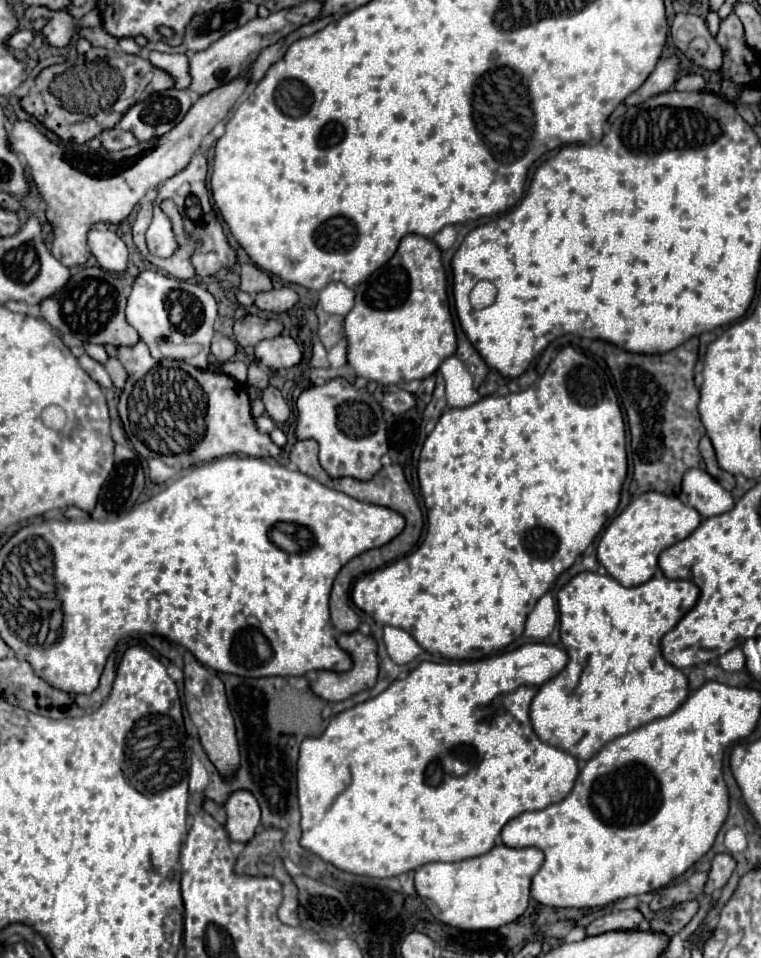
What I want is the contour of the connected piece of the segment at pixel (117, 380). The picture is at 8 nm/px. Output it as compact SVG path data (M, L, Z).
M110 357L108 365L106 365L106 371L110 373L110 377L112 377L112 383L114 383L114 387L122 389L122 387L124 387L124 383L126 383L126 371L124 371L122 363L120 363L120 361L116 359L116 357Z

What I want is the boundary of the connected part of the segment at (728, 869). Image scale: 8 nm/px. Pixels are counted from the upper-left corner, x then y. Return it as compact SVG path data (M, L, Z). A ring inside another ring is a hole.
M728 853L716 855L714 861L712 861L712 869L708 873L708 881L706 881L704 893L708 893L708 895L718 893L728 883L728 879L730 879L734 869L736 869L736 861L734 861L732 855L728 855Z

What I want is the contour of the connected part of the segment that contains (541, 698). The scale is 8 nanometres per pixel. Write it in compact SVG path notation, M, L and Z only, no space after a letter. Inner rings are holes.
M586 571L578 573L576 577L572 577L572 581L566 583L558 591L560 638L561 643L564 643L564 647L568 651L570 661L568 661L566 669L562 669L562 673L558 673L554 679L546 681L546 685L542 685L540 691L536 693L536 697L532 699L530 719L532 719L536 735L544 743L548 743L552 747L558 747L558 749L566 749L568 753L574 753L574 749L578 747L578 743L582 739L582 755L576 755L576 757L582 759L582 761L588 761L590 757L594 757L594 753L598 753L598 749L602 749L602 745L606 745L606 741L612 741L614 737L618 737L618 733L630 733L630 729L638 729L638 725L644 725L646 721L654 721L654 717L668 717L670 713L674 713L674 709L678 709L678 705L682 705L682 701L686 701L686 697L688 697L688 677L678 667L670 665L662 657L660 641L696 605L698 593L700 593L700 589L692 581L678 581L678 579L666 579L666 577L652 577L650 581L642 583L642 585L636 585L636 587L624 587L618 581L614 581L614 577L598 572Z

